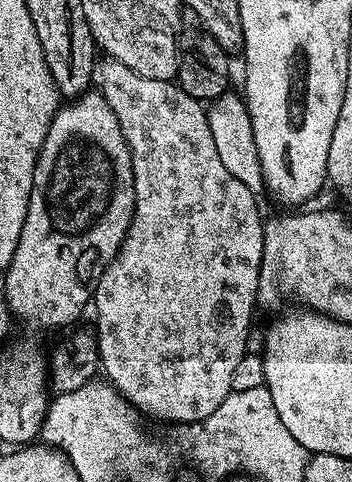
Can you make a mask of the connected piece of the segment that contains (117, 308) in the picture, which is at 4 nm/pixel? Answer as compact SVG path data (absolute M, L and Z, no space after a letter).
M103 58L97 64L97 88L98 91L102 92L105 102L109 102L113 114L117 114L117 122L121 122L121 134L125 134L125 142L131 151L133 186L135 187L135 213L131 219L127 237L123 240L122 246L119 247L119 253L112 258L111 265L105 269L101 274L101 278L95 283L95 291L93 293L93 309L95 308L95 327L93 328L98 337L101 372L105 377L106 383L113 385L134 409L140 410L143 414L145 412L149 416L157 416L161 420L172 420L175 424L192 424L192 426L198 426L202 424L205 418L209 418L209 414L213 414L213 410L217 410L217 406L221 406L221 402L225 402L225 398L229 395L233 386L233 373L236 372L237 365L241 363L244 356L248 355L249 352L249 348L247 348L247 335L251 332L251 319L254 318L255 312L257 313L257 290L259 289L261 258L263 257L263 226L265 220L264 217L259 217L259 204L255 201L258 200L256 193L251 192L249 186L245 186L245 182L237 182L237 178L233 178L233 174L229 174L229 170L225 170L225 165L221 163L221 157L217 154L217 146L213 144L213 130L209 130L207 108L200 101L194 100L189 94L185 94L185 90L180 88L178 83L170 80L145 78L141 74L129 70L129 66L125 66L125 62Z

